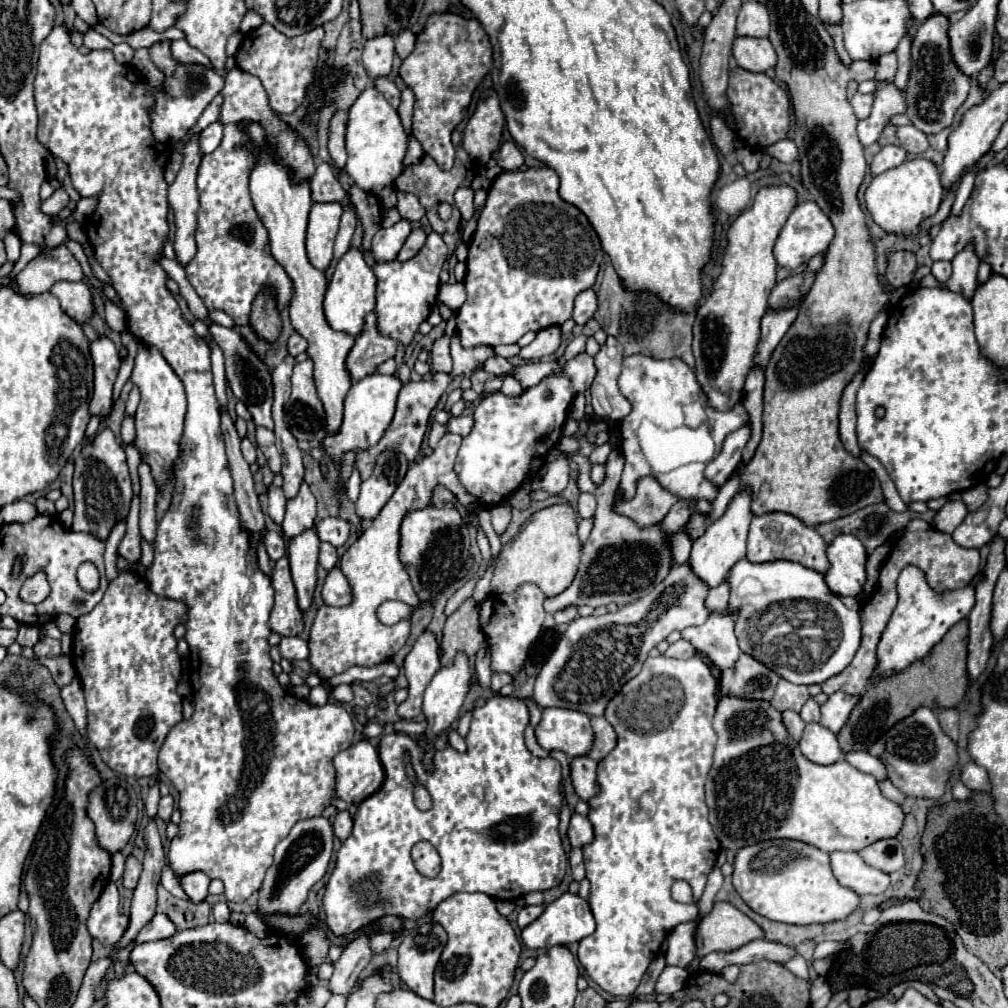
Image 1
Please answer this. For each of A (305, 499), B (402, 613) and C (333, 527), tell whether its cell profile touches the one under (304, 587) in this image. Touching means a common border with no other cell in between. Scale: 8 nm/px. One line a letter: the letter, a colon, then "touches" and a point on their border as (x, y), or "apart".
A: touches (301, 532)
B: apart
C: touches (317, 534)

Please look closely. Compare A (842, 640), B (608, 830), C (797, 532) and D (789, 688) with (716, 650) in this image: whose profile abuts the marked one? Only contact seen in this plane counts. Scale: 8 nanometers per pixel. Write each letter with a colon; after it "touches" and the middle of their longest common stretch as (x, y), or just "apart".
A: touches (734, 628)
B: touches (707, 660)
C: apart
D: apart

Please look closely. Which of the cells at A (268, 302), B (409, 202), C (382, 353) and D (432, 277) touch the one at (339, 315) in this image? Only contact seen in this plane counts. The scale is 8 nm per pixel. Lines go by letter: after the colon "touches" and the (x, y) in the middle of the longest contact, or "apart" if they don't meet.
A: apart
B: apart
C: touches (363, 323)
D: touches (375, 287)

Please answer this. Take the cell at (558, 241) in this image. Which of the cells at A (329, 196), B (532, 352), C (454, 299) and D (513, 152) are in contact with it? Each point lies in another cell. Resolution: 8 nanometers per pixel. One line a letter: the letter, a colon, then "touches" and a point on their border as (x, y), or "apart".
A: apart
B: touches (548, 326)
C: touches (465, 297)
D: touches (511, 170)

